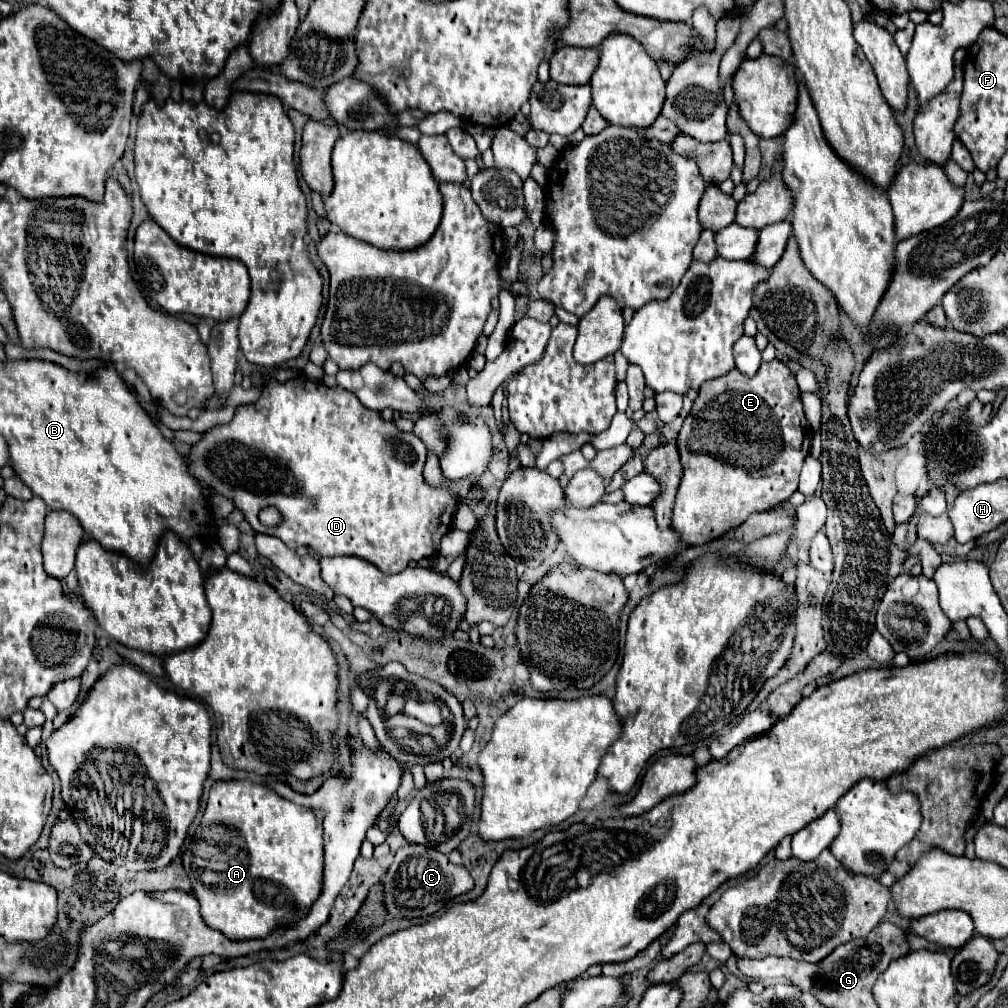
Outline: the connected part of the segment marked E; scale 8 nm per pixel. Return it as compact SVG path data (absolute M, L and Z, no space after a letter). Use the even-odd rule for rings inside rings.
M780 360L762 362L760 370L752 378L732 370L726 376L702 384L678 436L684 476L676 494L672 528L680 534L682 542L688 546L706 544L740 526L750 514L768 512L788 500L798 488L800 468L808 456L808 440L812 440L812 432L804 424L808 424L808 420L802 410L796 378ZM750 428L762 428L764 432L758 438L750 438Z

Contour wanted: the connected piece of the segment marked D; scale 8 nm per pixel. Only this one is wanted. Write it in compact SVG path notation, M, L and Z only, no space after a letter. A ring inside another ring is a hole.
M298 376L298 378L294 378L294 380L286 382L286 384L280 384L276 380L268 382L266 388L262 390L262 396L260 396L258 402L248 404L248 406L240 406L230 424L210 428L204 434L204 438L192 448L192 454L188 458L190 472L204 486L212 488L216 494L222 494L222 496L230 498L234 502L234 506L244 514L244 518L250 522L250 526L256 532L280 538L290 550L298 550L300 546L310 546L320 556L352 554L352 556L358 556L358 558L374 564L384 574L398 574L398 572L406 570L410 560L418 562L422 558L438 556L440 540L452 528L452 518L454 518L454 514L458 510L458 500L456 500L456 496L452 492L426 484L426 480L422 476L424 462L426 462L426 446L422 444L422 440L418 440L418 436L414 436L412 432L406 434L406 432L398 430L394 426L394 422L384 422L378 412L370 412L370 408L362 408L362 404L358 404L358 398L352 392L346 392L346 390L342 390L338 386L336 388L328 388L322 382L314 382L314 380L310 380L306 376ZM266 506L278 508L278 512L282 516L282 522L278 526L274 526L274 528L268 528L268 526L264 526L258 520L258 512L262 508L266 508Z

